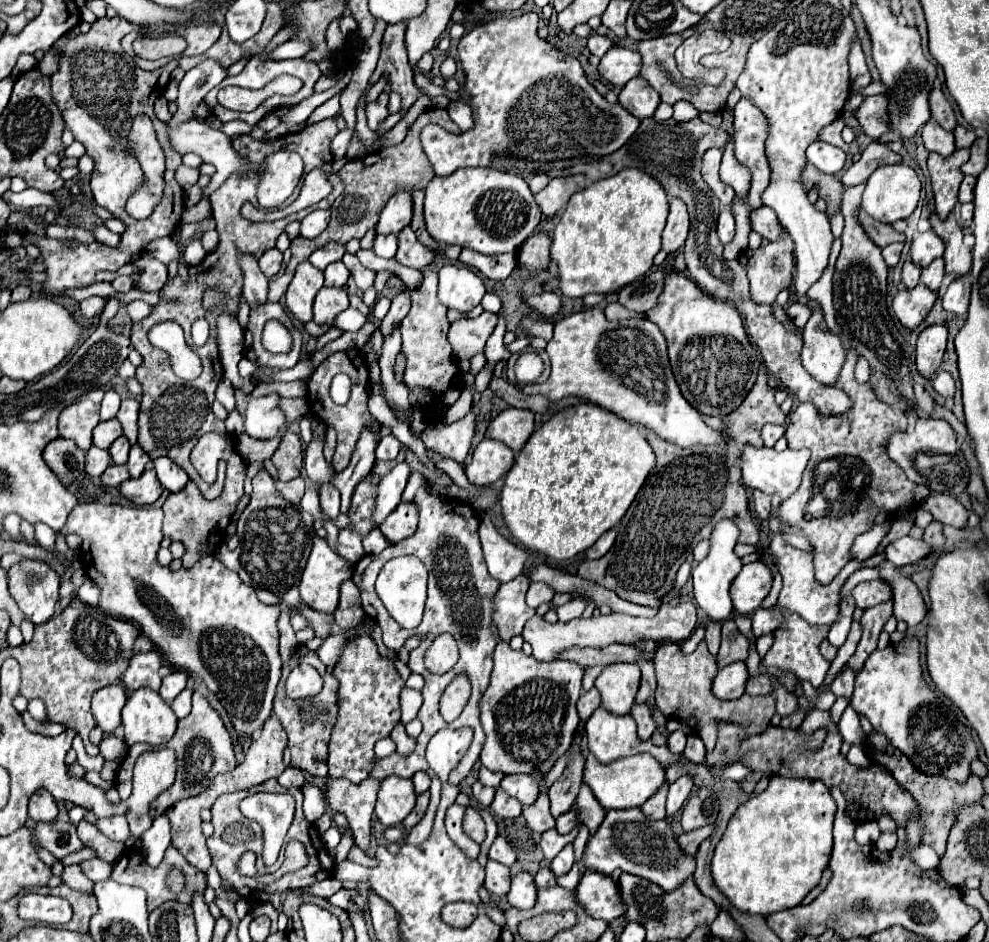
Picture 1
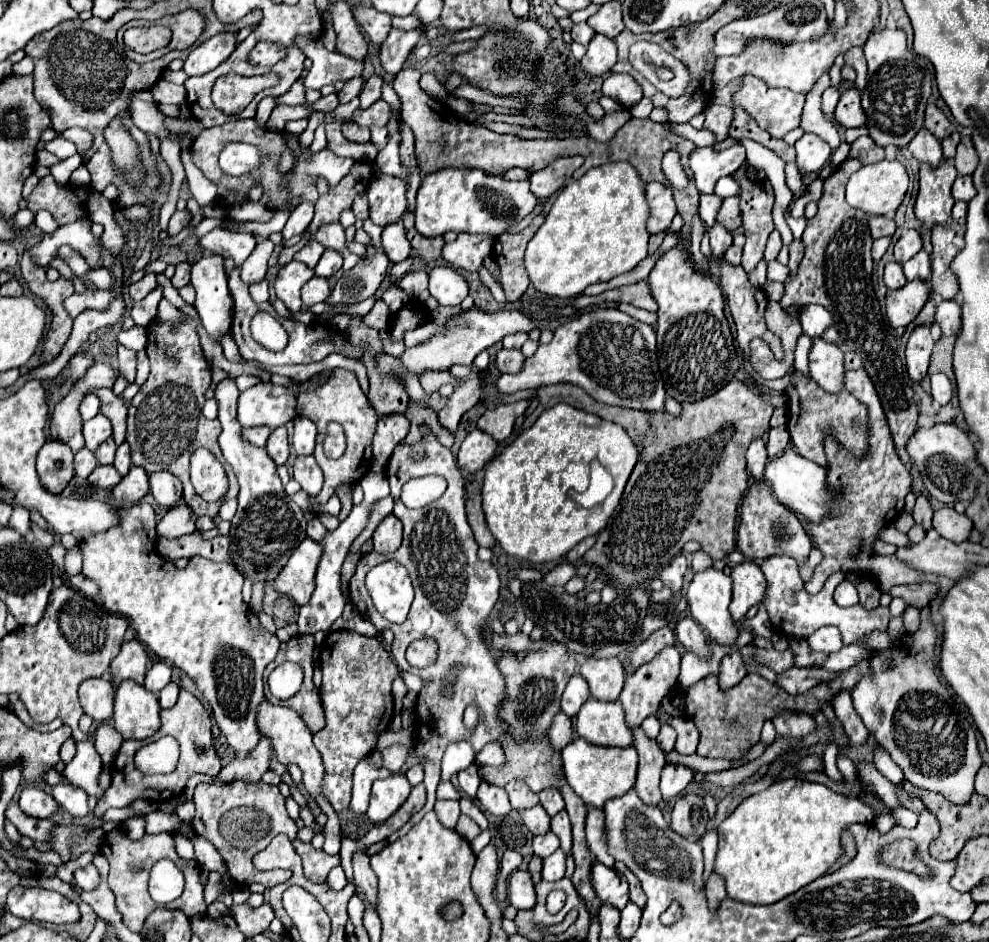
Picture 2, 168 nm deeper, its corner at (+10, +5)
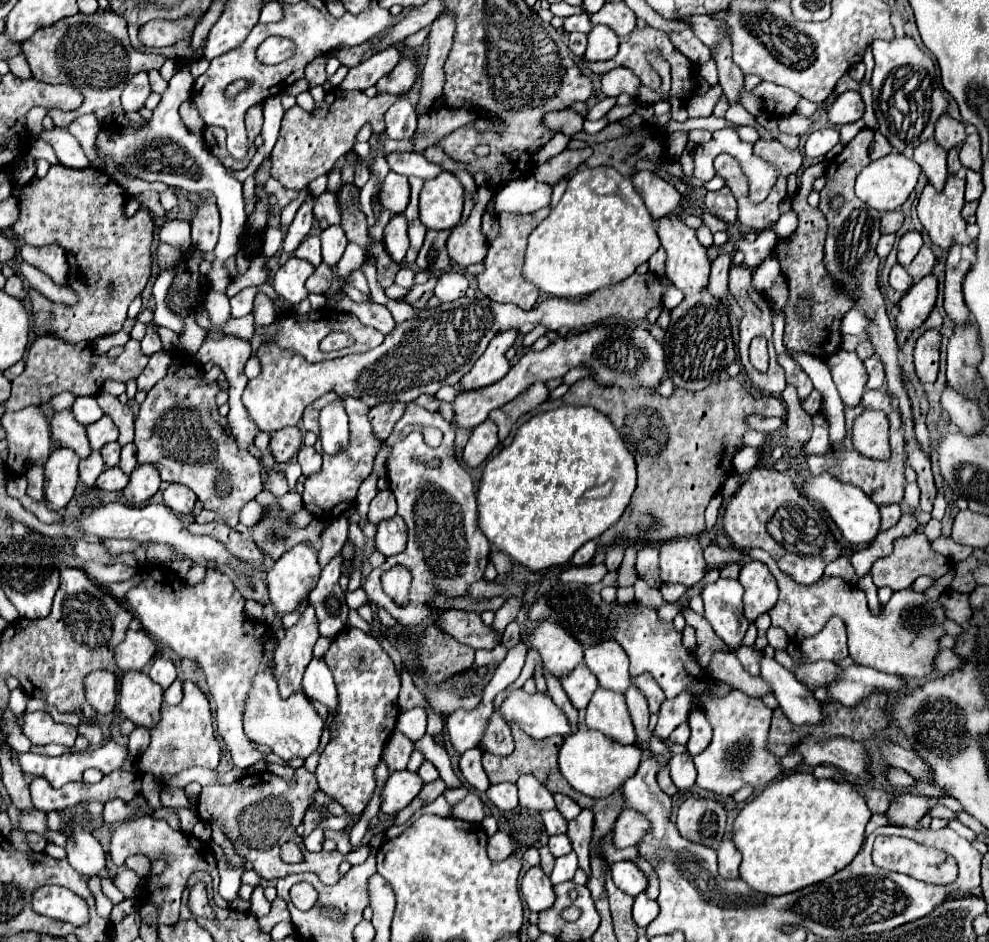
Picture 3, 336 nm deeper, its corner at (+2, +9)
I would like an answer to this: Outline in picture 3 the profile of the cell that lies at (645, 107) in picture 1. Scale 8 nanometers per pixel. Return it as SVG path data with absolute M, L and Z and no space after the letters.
M626 67L612 69L610 73L602 75L602 91L608 97L618 97L622 93L628 93L630 97L636 97L640 91L640 79Z

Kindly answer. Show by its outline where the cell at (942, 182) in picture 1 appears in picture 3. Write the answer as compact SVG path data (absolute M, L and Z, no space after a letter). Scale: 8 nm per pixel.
M954 173L954 175L948 175L946 185L944 185L942 191L936 191L936 189L928 183L928 185L924 187L920 199L918 199L918 207L916 207L916 209L918 209L918 219L920 219L920 223L924 225L924 229L928 231L930 239L932 239L938 247L942 247L944 251L948 251L954 241L958 241L960 245L968 245L968 243L972 241L972 239L966 235L966 221L964 221L962 215L960 215L960 209L962 209L964 203L966 203L966 201L964 201L964 185L966 185L964 175Z

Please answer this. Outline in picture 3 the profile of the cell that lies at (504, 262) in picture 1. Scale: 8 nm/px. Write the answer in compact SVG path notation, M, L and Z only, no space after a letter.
M484 183L478 187L478 203L474 205L468 221L464 225L458 225L452 229L452 235L448 237L448 255L454 263L468 267L474 263L480 263L486 257L488 241L480 231L482 213L486 209L488 199L492 197L494 187Z

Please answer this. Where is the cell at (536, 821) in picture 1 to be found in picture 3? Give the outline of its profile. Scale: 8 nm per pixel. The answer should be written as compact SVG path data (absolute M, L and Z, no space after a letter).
M552 809L552 811L542 811L542 821L546 825L546 831L548 835L558 835L558 833L566 833L566 825L568 821L560 815L560 811Z

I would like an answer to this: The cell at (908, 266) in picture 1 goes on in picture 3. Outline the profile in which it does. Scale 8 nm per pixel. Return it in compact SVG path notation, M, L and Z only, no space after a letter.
M896 263L896 265L892 267L892 271L890 271L890 285L892 285L892 289L904 293L904 291L910 289L912 283L914 283L914 279L906 273L906 269L904 269L900 263Z

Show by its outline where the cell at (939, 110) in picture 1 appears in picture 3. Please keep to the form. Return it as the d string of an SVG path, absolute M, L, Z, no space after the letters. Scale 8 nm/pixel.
M944 113L938 123L936 123L936 133L934 133L936 141L948 151L952 147L956 147L958 143L964 143L966 133L964 133L964 123L952 119L948 113Z

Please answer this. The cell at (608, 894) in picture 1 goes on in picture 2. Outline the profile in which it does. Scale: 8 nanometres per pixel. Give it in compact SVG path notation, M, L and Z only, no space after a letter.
M596 861L592 867L592 885L602 903L610 903L620 911L630 901L628 883L624 881L624 875L612 867L600 865L600 861Z

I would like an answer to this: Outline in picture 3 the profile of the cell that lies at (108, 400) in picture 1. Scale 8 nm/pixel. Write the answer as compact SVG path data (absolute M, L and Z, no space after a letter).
M78 397L78 399L74 401L74 405L72 405L72 411L74 411L76 419L78 419L82 425L90 425L90 423L98 421L98 419L104 415L94 397Z

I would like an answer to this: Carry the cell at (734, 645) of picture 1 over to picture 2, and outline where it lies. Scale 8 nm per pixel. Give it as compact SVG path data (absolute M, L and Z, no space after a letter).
M758 649L758 661L766 667L770 667L774 673L782 673L790 667L794 667L794 653L792 649L786 649L786 651L766 651L766 649Z

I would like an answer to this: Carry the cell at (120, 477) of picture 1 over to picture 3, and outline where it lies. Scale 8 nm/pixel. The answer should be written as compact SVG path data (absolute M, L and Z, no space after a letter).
M108 467L100 473L96 485L104 491L122 491L128 485L128 475L120 467Z

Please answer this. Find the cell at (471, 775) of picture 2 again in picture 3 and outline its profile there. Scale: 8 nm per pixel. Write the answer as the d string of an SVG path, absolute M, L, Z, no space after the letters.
M480 747L470 749L460 757L460 771L462 771L464 779L468 781L468 785L474 787L476 791L484 793L490 787L488 777L482 769L482 749Z

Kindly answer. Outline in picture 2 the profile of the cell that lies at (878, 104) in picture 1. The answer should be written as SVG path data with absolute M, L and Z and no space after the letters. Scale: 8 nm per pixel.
M850 87L840 95L840 101L834 111L834 121L842 127L860 127L866 123L866 115L860 107L860 91Z

